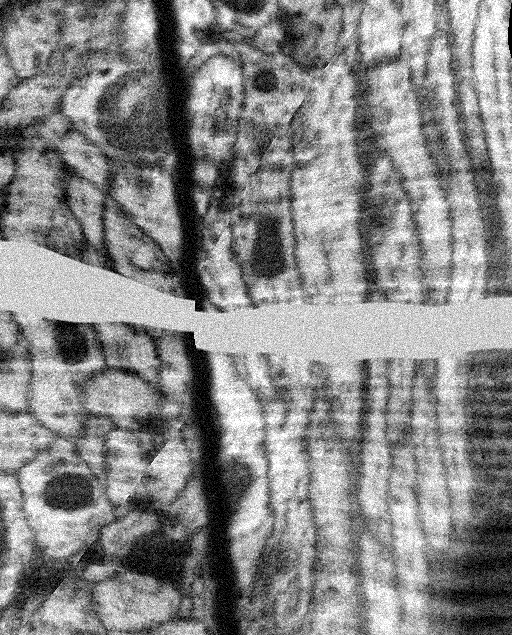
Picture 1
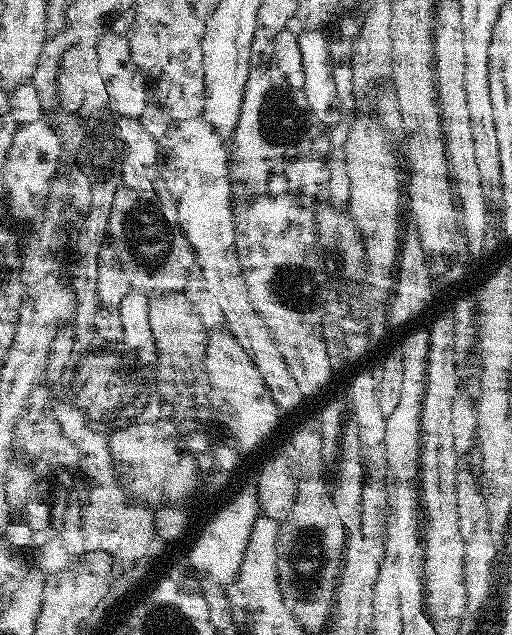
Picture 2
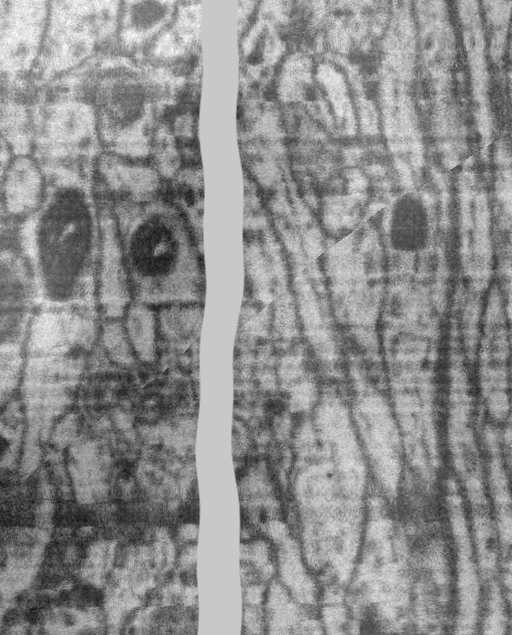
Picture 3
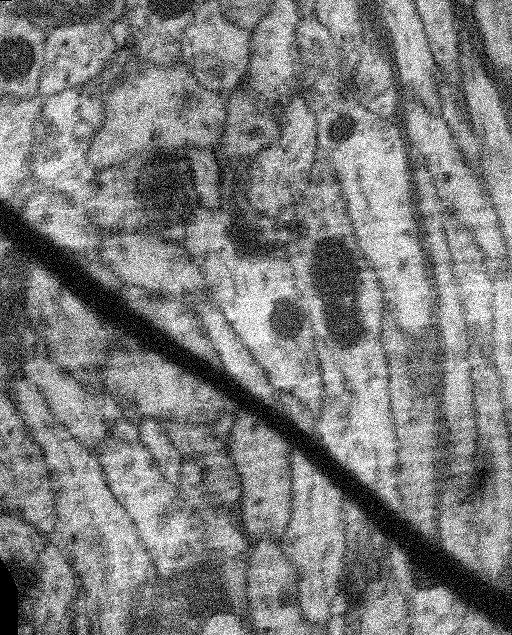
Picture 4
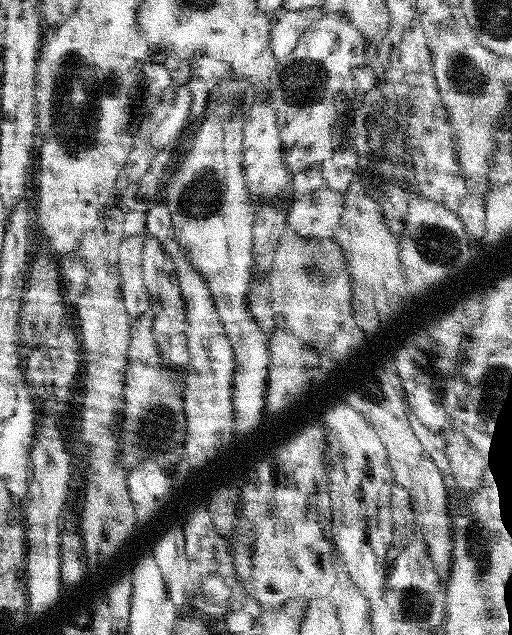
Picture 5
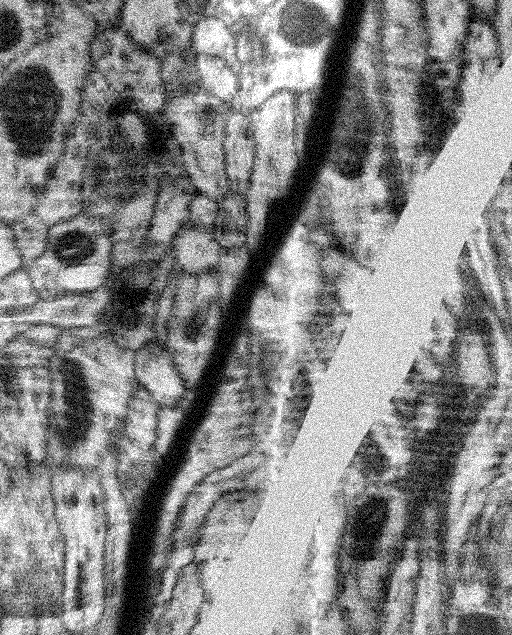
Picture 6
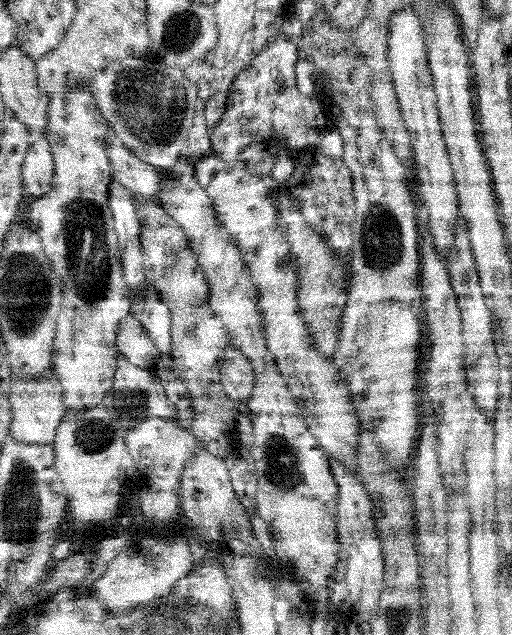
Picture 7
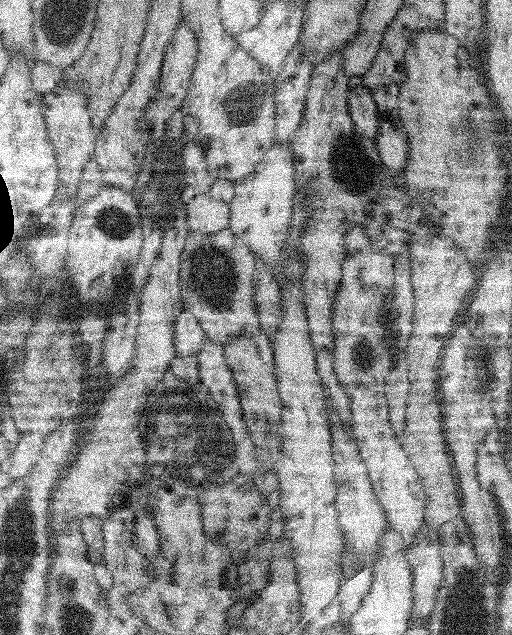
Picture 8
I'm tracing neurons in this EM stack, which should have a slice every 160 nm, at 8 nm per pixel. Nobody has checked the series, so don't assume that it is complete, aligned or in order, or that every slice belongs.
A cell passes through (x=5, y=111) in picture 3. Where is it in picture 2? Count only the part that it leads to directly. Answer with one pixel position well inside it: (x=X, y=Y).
(x=25, y=105)

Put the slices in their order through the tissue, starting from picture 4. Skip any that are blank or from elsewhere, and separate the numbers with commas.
4, 1, 7, 3, 2, 8, 5, 6

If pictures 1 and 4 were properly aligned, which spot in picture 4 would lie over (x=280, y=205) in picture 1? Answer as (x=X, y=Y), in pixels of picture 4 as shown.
(x=352, y=272)

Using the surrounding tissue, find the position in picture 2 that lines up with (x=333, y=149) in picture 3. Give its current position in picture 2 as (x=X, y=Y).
(x=295, y=122)

